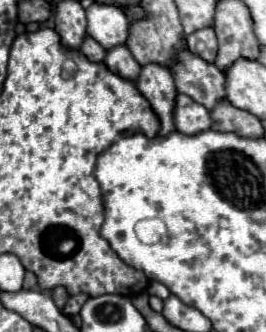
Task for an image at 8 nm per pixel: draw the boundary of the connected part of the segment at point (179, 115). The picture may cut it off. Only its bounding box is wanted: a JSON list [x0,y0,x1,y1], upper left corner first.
[173,94,211,134]

